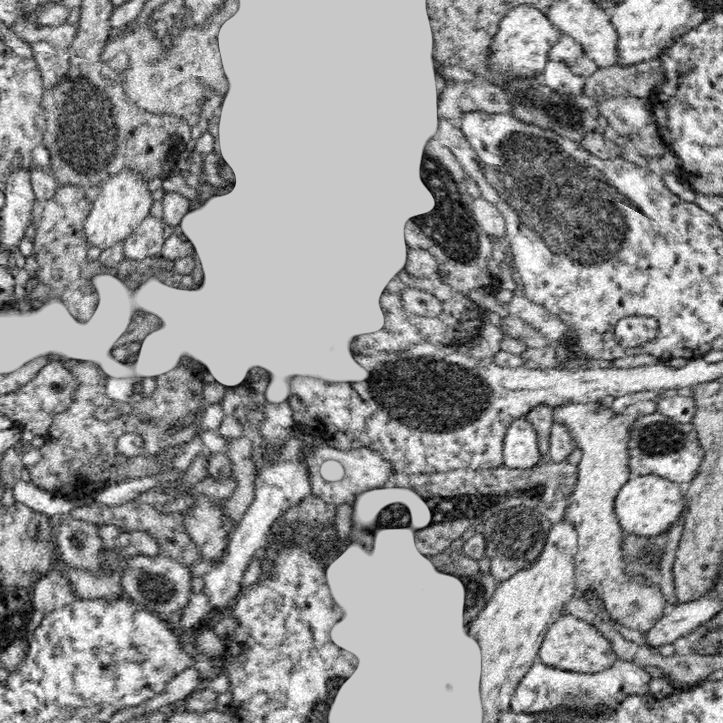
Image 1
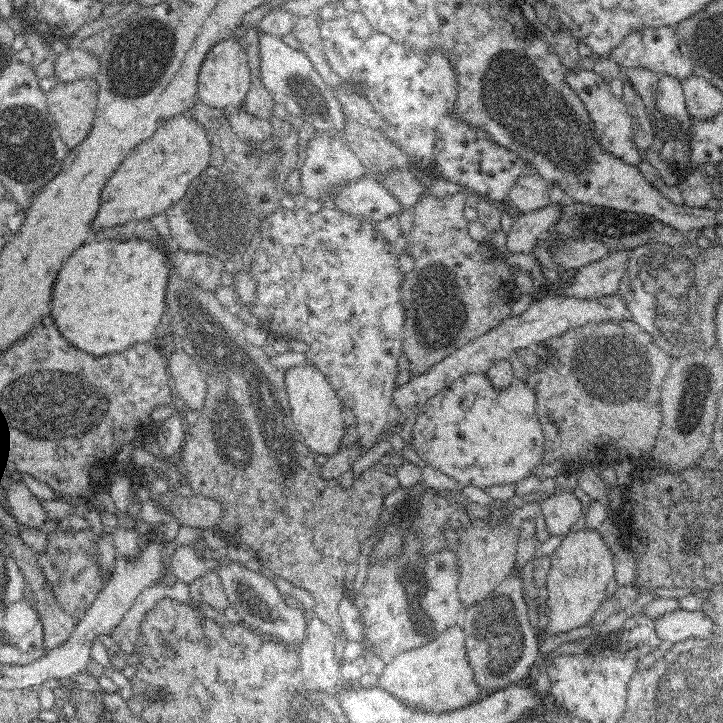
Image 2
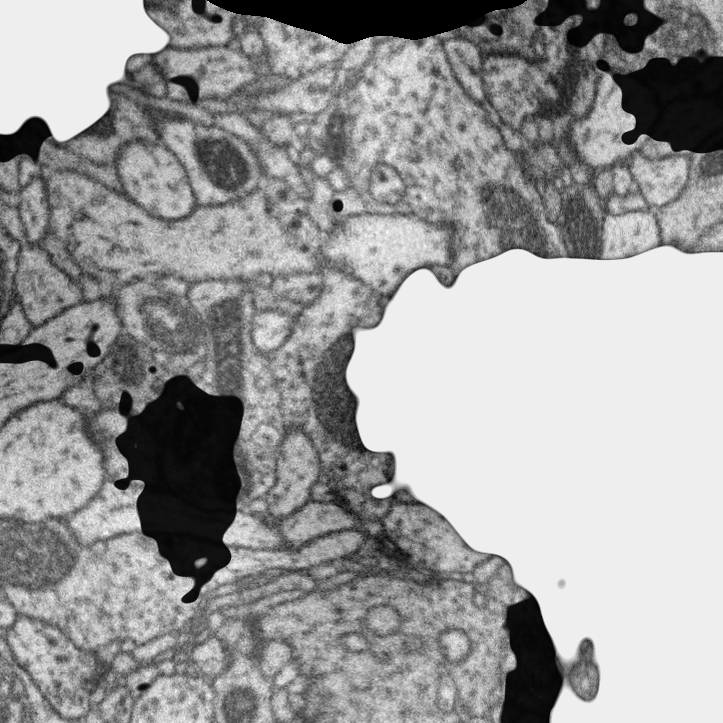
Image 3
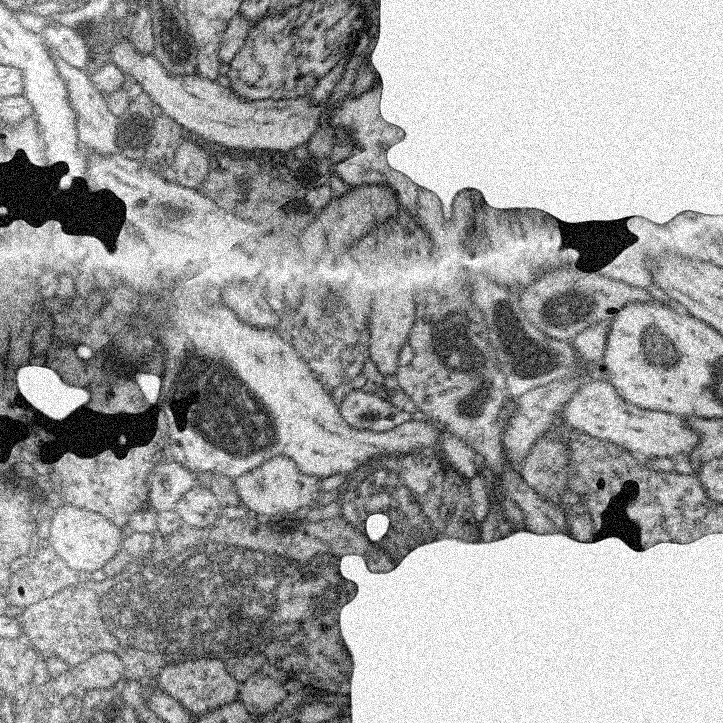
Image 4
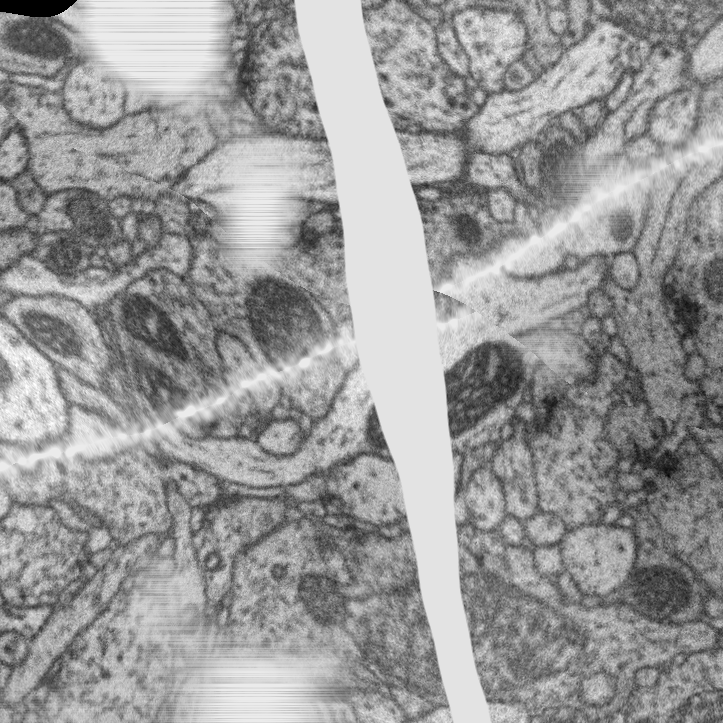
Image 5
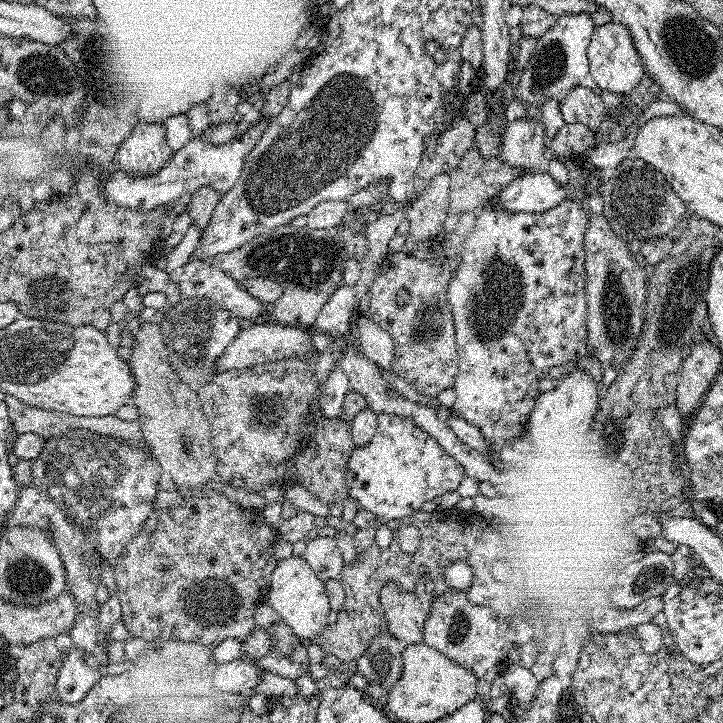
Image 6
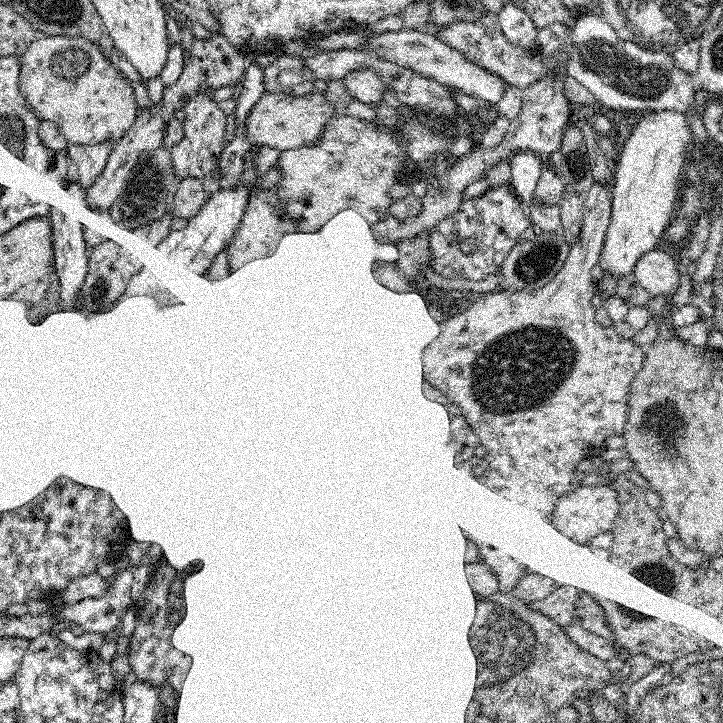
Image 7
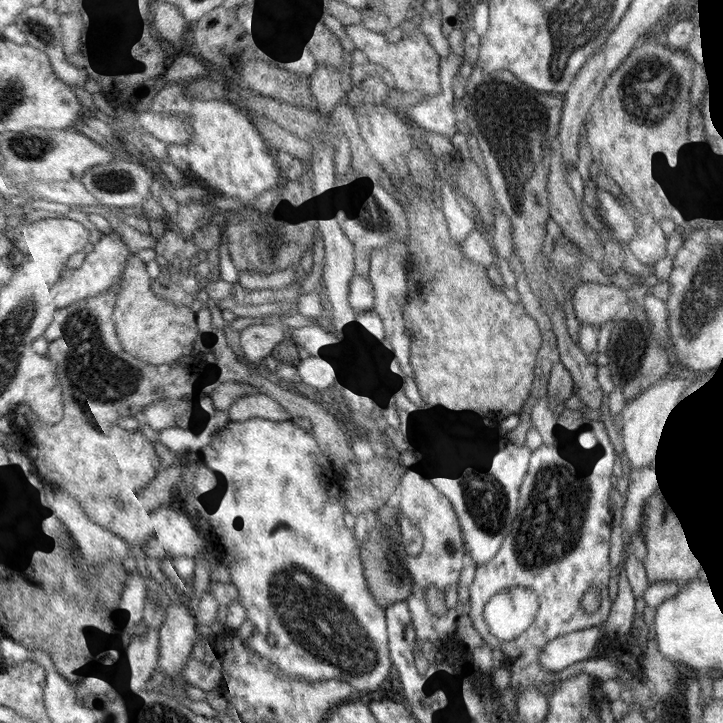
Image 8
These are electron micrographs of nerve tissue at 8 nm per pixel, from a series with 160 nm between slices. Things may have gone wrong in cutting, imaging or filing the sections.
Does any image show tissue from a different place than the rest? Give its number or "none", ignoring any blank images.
8

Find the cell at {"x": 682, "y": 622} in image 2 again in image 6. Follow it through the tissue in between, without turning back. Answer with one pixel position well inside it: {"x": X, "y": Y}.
{"x": 234, "y": 677}

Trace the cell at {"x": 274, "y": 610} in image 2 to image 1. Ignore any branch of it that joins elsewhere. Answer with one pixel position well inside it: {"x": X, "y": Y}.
{"x": 160, "y": 585}

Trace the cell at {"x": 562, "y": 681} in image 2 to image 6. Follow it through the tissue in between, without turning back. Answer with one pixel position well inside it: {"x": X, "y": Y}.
{"x": 290, "y": 722}

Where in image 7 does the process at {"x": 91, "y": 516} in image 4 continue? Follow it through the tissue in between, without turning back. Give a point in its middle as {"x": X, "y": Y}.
{"x": 589, "y": 510}

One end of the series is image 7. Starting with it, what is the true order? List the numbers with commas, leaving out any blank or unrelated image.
7, 4, 5, 3, 1, 6, 2

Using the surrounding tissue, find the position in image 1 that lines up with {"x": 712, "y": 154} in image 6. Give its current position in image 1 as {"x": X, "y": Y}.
{"x": 546, "y": 603}

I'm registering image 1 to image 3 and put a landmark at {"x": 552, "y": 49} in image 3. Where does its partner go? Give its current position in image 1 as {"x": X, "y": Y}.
{"x": 719, "y": 103}

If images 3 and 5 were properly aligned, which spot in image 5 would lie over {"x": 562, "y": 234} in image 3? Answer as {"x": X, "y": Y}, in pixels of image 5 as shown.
{"x": 540, "y": 164}

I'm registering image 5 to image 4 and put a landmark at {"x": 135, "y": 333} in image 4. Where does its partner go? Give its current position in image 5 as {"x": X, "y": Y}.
{"x": 521, "y": 324}

